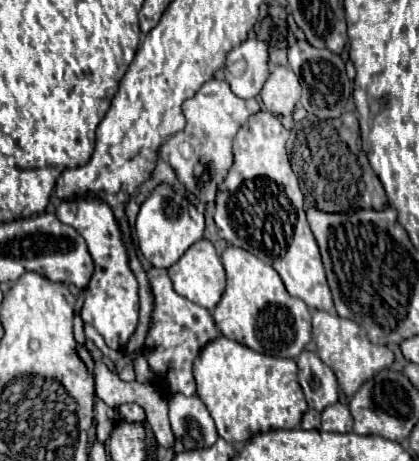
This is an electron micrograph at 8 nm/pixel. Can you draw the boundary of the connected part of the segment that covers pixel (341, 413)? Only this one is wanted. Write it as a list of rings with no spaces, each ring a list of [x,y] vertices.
[[[337,402],[327,406],[321,412],[321,428],[325,432],[351,432],[353,430],[353,418],[345,404]]]

